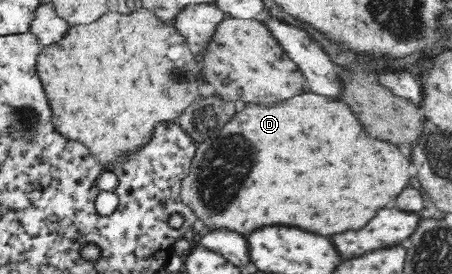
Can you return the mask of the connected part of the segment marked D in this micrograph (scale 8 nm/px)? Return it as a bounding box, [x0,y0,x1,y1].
[181,91,412,237]

